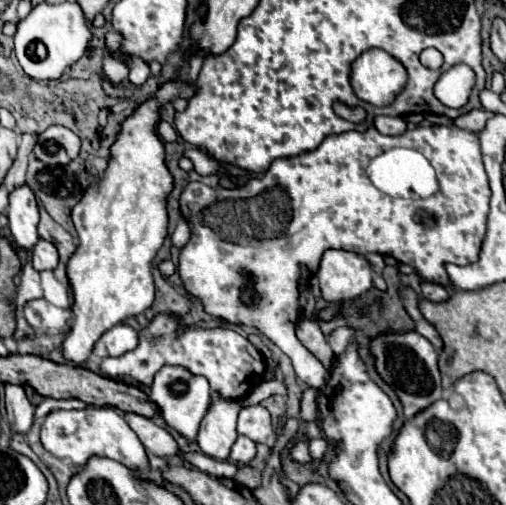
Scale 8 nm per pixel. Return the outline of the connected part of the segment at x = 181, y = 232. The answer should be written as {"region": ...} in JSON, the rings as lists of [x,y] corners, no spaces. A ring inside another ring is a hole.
{"region":[[[180,215],[178,223],[176,223],[176,229],[174,229],[174,233],[172,233],[172,243],[174,243],[176,247],[184,247],[184,245],[188,243],[188,239],[190,239],[190,229],[188,229],[186,219]]]}

